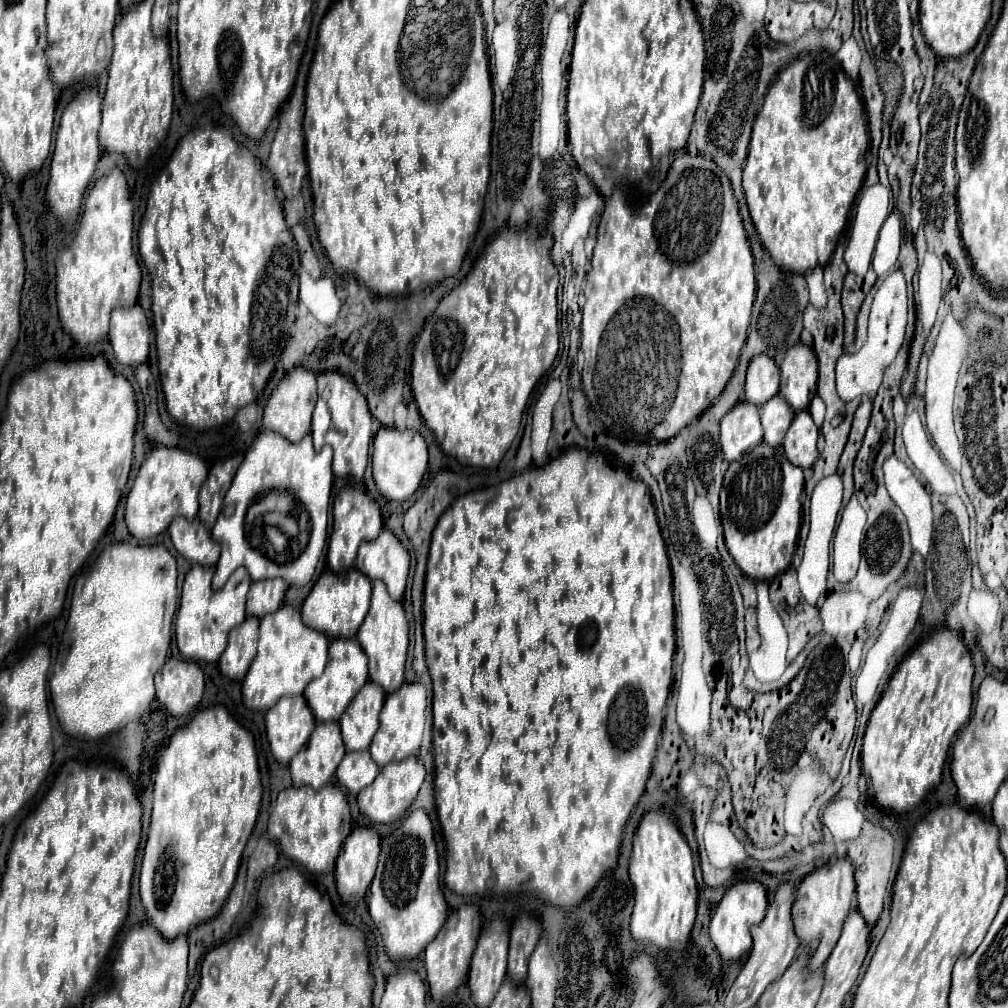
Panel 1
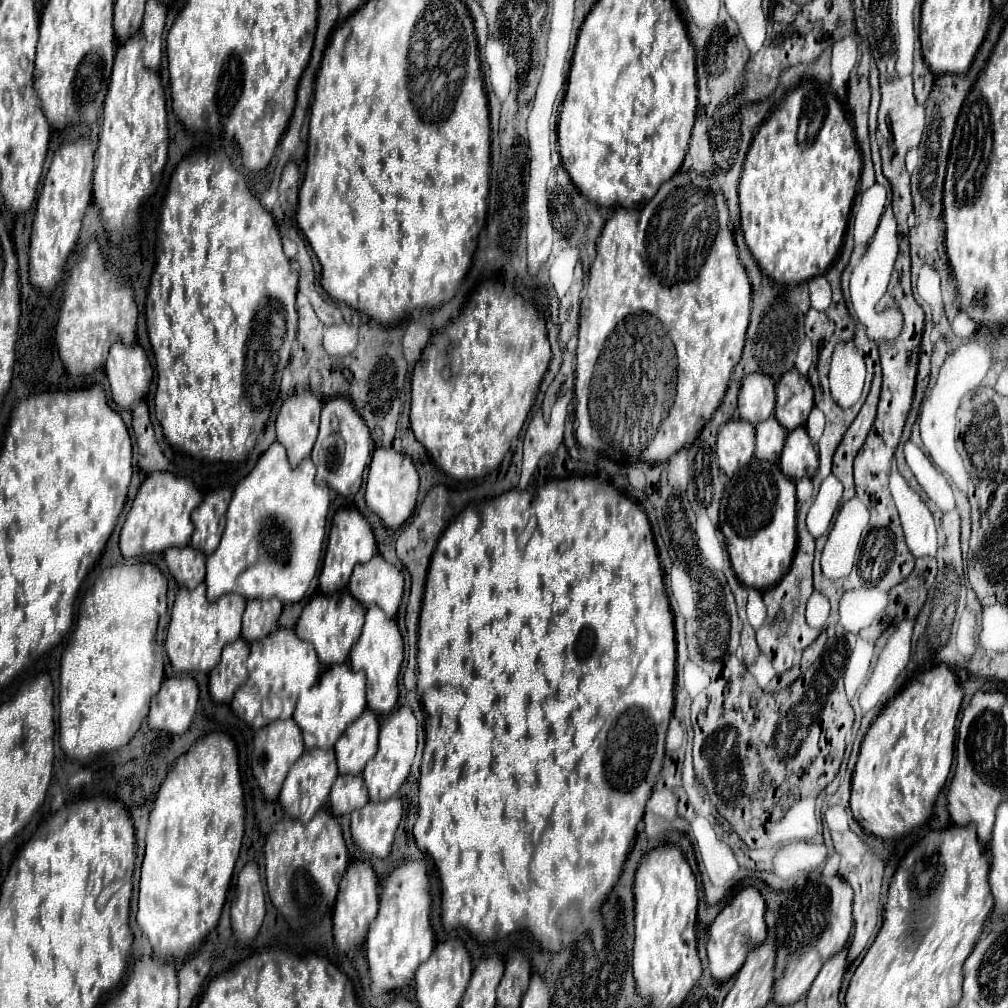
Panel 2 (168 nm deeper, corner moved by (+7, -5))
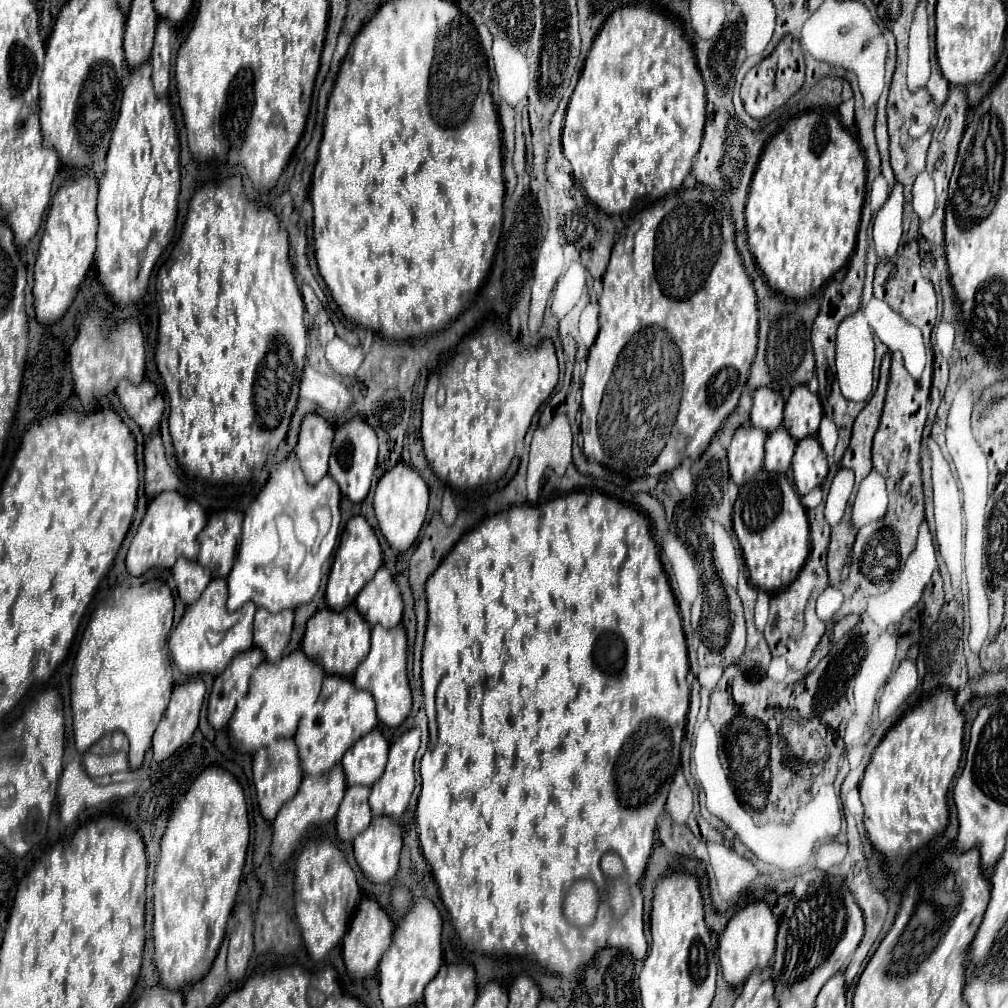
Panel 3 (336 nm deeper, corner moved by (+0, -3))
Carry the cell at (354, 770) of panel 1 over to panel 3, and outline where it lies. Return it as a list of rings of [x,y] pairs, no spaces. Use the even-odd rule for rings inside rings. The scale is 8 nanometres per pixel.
[[[349,787],[337,813],[337,837],[339,841],[353,843],[353,839],[369,827],[373,815],[369,809],[369,789]]]

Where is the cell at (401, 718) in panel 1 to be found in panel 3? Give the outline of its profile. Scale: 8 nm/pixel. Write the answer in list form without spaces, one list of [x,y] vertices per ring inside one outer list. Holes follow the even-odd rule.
[[[409,729],[407,733],[403,733],[389,749],[389,761],[385,767],[383,777],[371,787],[371,797],[369,797],[369,805],[371,805],[371,813],[373,817],[391,817],[393,821],[397,821],[403,811],[409,805],[413,787],[415,787],[415,771],[413,771],[413,763],[415,763],[415,755],[419,749],[419,735],[421,731]]]

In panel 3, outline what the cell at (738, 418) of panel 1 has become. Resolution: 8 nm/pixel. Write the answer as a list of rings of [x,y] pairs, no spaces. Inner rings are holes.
[[[739,427],[727,449],[729,473],[741,487],[763,467],[763,443],[767,433],[757,427]]]

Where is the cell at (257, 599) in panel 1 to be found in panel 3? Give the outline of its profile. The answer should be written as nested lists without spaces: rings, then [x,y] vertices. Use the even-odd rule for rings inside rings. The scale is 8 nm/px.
[[[257,609],[255,613],[255,637],[253,645],[265,653],[267,661],[279,661],[291,639],[293,631],[293,609],[269,613]]]

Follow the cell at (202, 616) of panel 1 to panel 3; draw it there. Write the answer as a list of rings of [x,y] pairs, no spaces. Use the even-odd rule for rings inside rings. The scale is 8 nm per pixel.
[[[219,577],[211,579],[211,583],[203,591],[201,599],[197,603],[193,603],[191,607],[187,607],[181,623],[171,633],[169,651],[181,673],[185,673],[185,675],[197,675],[197,673],[219,675],[237,653],[243,653],[253,647],[253,615],[255,615],[257,607],[251,601],[247,601],[241,609],[231,613],[229,609],[225,609],[225,601],[227,601],[227,581],[219,579]],[[211,631],[221,633],[221,641],[215,645],[209,641]]]

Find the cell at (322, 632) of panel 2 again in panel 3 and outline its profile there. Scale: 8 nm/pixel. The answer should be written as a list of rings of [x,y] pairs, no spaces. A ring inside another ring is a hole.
[[[353,605],[343,609],[341,613],[323,609],[323,611],[317,611],[307,623],[307,631],[303,637],[303,651],[307,653],[307,657],[317,659],[321,663],[321,669],[327,675],[339,675],[339,677],[351,679],[357,665],[369,653],[369,635],[371,635],[369,625]]]

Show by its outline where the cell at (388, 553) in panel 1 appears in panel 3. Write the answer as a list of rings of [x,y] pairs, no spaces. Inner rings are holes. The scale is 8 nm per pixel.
[[[385,565],[361,589],[361,593],[355,599],[355,607],[361,613],[361,617],[365,617],[369,627],[371,625],[397,627],[401,623],[403,599]]]

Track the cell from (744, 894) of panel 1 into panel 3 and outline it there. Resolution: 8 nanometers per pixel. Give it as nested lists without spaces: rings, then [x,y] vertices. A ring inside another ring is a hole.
[[[765,901],[747,905],[741,911],[737,911],[727,923],[727,929],[723,931],[723,935],[719,937],[717,955],[719,955],[725,981],[735,987],[745,983],[749,973],[753,973],[755,969],[769,967],[771,957],[775,953],[775,937],[777,937],[777,919]]]

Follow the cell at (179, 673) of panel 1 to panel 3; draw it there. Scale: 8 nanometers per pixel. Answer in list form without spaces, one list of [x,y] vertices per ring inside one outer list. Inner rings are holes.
[[[201,677],[189,679],[173,689],[163,725],[153,735],[153,757],[157,761],[169,759],[181,745],[185,745],[199,723],[199,711],[205,697],[205,683]]]

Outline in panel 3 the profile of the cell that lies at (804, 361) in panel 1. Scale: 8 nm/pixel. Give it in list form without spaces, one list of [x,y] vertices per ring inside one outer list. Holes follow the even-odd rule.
[[[805,385],[793,389],[791,397],[787,399],[783,419],[783,427],[791,433],[791,437],[795,441],[801,441],[809,435],[815,437],[821,417],[823,417],[821,399],[815,393],[811,393]]]

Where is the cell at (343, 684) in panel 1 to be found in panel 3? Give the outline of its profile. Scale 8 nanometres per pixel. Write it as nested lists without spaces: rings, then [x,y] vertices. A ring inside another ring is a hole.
[[[325,677],[317,705],[301,717],[293,737],[303,775],[327,773],[333,765],[341,763],[341,757],[349,747],[353,747],[361,737],[365,737],[365,733],[371,733],[375,727],[377,713],[373,695],[369,691],[355,689],[353,681],[347,677]]]

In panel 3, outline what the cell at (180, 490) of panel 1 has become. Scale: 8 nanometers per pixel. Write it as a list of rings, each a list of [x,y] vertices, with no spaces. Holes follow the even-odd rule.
[[[175,491],[157,495],[149,503],[147,513],[129,547],[129,553],[127,553],[129,575],[141,577],[151,569],[171,569],[179,557],[195,561],[199,553],[197,535],[203,531],[205,523],[207,523],[207,515],[201,509],[201,505],[197,505],[195,501],[189,501]]]

